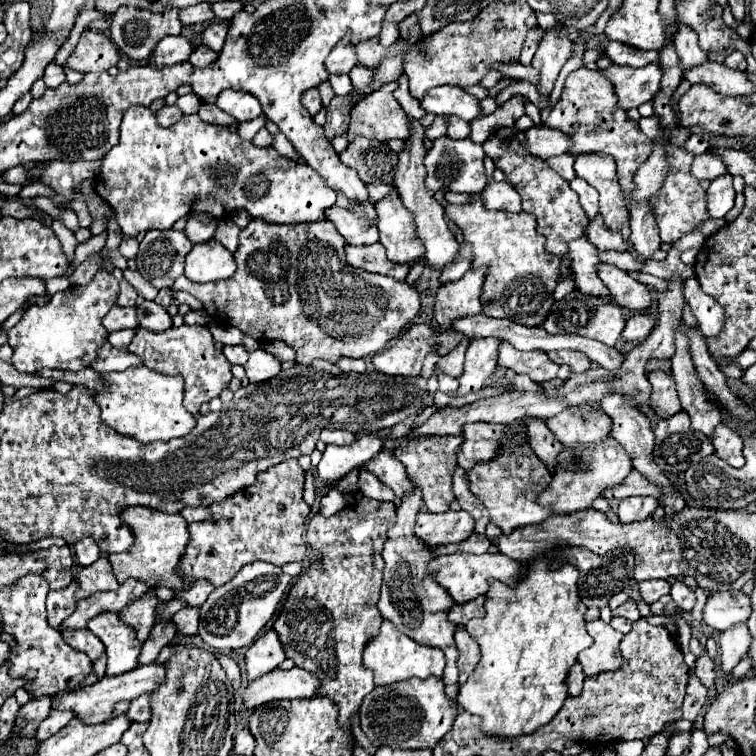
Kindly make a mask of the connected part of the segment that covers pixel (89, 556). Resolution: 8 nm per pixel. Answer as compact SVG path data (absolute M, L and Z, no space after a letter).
M84 537L74 545L74 557L80 565L92 565L100 555L100 549L92 537Z

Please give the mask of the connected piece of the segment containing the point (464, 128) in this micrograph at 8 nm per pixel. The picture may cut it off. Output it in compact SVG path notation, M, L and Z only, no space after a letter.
M446 115L446 125L448 125L448 131L446 135L450 139L462 139L462 137L468 137L470 135L470 123L462 121L462 119L456 119L456 115Z

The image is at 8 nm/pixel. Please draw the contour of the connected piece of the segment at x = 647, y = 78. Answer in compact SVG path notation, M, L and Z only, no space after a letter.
M648 63L648 67L620 67L612 65L604 77L608 77L614 83L616 95L618 95L618 107L632 109L640 107L646 101L652 101L656 93L660 93L660 81L662 81L662 67L660 63Z

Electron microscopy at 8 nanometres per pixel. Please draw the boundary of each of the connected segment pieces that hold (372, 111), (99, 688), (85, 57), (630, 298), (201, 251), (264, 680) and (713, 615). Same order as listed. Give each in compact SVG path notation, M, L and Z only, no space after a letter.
M388 83L382 89L366 95L352 107L346 133L348 143L352 143L352 139L360 135L376 141L406 139L406 135L410 133L410 121L414 119L406 115L400 103L394 99L396 89L396 83Z
M154 661L148 665L136 667L136 671L128 671L124 675L116 675L116 677L104 677L90 687L80 687L78 691L72 691L72 693L52 701L52 707L54 709L72 709L72 711L76 711L76 717L80 717L84 723L100 723L104 719L108 719L108 715L114 711L114 705L118 701L132 701L132 699L140 697L142 693L154 691L158 687L158 683L164 683L164 679L166 679L164 675L166 675L166 665Z
M86 31L66 65L76 71L104 71L116 65L118 59L120 53L108 35L100 31Z
M598 263L598 277L604 281L612 297L616 297L622 307L646 309L650 305L648 287L632 279L624 269L608 263Z
M218 241L194 245L186 259L186 277L194 283L208 283L232 277L236 271L234 255Z
M292 667L290 671L274 669L246 685L244 707L248 711L254 711L256 707L270 701L306 699L316 693L318 685L320 681L300 667Z
M724 591L714 593L704 607L704 621L716 631L726 631L736 623L746 623L750 619L752 605L744 591Z

